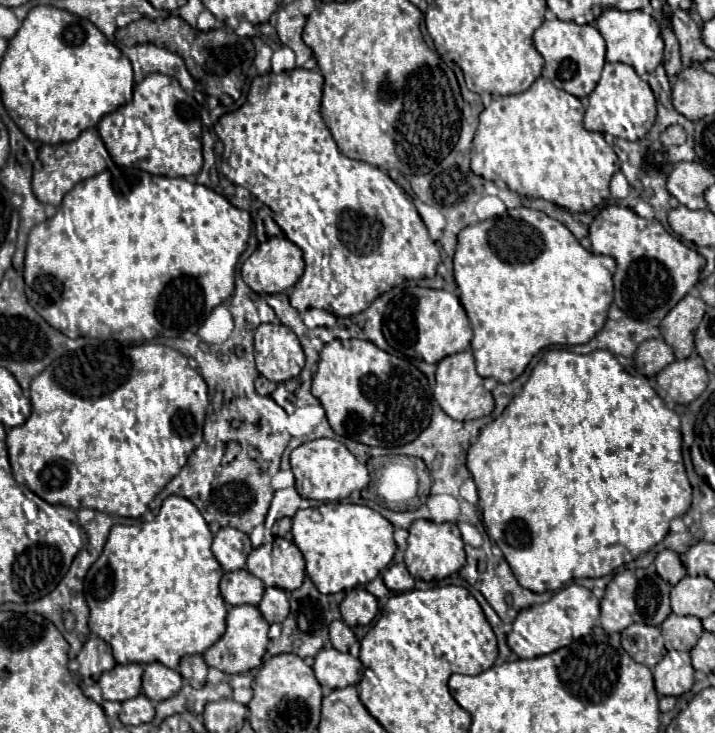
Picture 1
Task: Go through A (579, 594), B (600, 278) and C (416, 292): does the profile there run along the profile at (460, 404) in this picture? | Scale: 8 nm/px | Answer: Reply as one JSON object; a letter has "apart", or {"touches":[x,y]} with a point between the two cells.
{"A":"apart","B":{"touches":[475,365]},"C":{"touches":[452,354]}}

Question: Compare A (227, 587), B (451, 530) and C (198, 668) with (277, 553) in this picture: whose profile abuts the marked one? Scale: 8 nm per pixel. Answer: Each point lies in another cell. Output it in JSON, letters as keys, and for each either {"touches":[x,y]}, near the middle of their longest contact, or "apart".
{"A":{"touches":[256,576]},"B":"apart","C":"apart"}

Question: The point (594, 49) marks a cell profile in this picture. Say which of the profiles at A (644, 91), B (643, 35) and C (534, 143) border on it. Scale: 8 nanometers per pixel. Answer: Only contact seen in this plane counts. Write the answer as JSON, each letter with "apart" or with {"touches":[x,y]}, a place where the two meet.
{"A":{"touches":[596,82]},"B":{"touches":[604,40]},"C":{"touches":[562,89]}}

